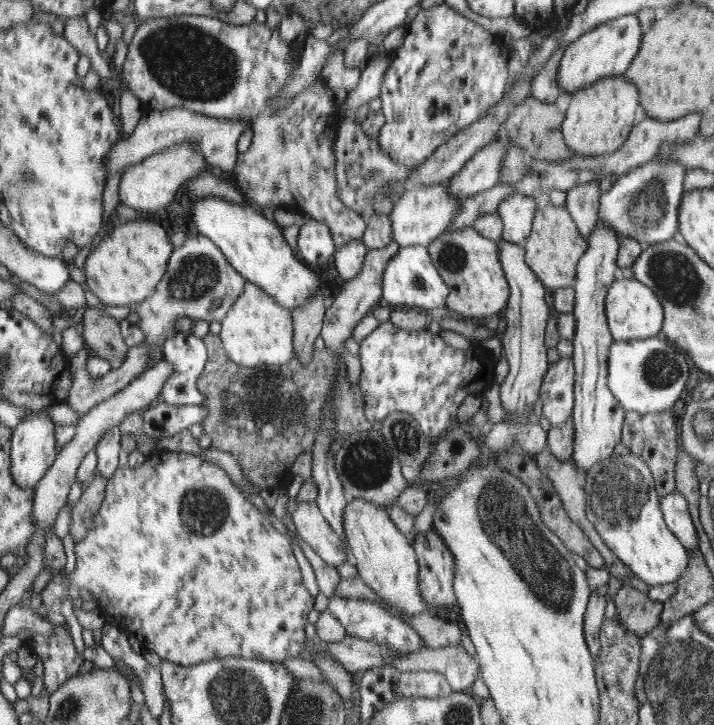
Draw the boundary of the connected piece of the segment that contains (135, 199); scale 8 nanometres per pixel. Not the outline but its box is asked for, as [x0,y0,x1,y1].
[119,145,212,215]

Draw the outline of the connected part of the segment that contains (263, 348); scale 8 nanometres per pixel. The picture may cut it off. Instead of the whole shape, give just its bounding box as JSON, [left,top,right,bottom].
[220,282,292,368]

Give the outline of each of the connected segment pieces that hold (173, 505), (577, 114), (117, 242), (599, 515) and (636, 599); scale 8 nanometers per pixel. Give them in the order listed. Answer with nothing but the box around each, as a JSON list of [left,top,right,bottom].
[[40,449,314,666],[561,74,639,159],[84,221,174,306],[585,452,689,586],[612,584,663,637]]

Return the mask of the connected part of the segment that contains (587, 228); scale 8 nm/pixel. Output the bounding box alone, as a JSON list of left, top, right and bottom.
[565,179,600,237]

